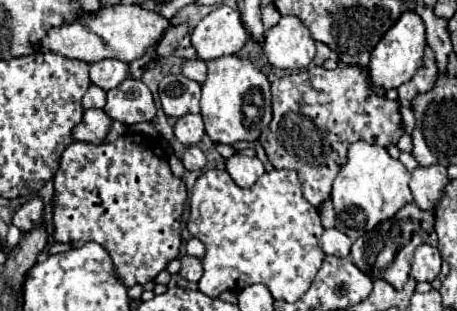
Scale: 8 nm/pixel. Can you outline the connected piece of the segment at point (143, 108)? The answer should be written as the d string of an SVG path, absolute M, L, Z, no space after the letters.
M126 78L118 88L108 90L104 112L122 124L136 124L150 122L156 116L156 106L142 80Z

